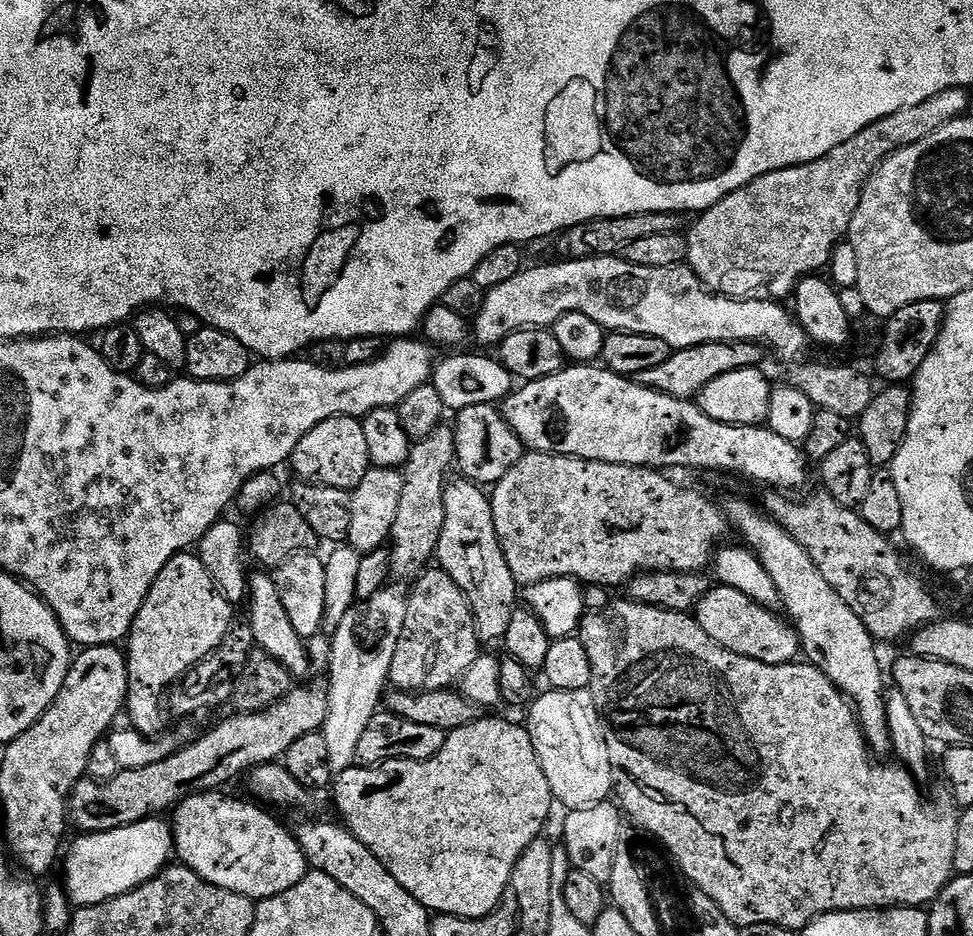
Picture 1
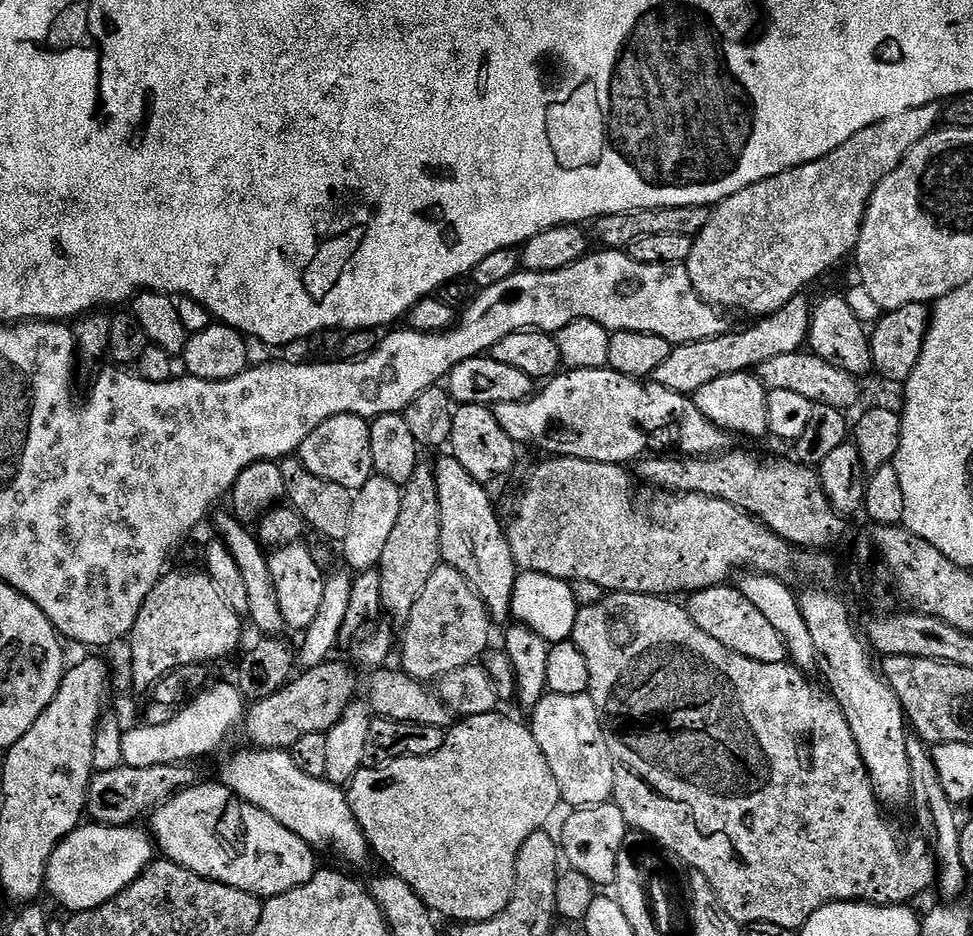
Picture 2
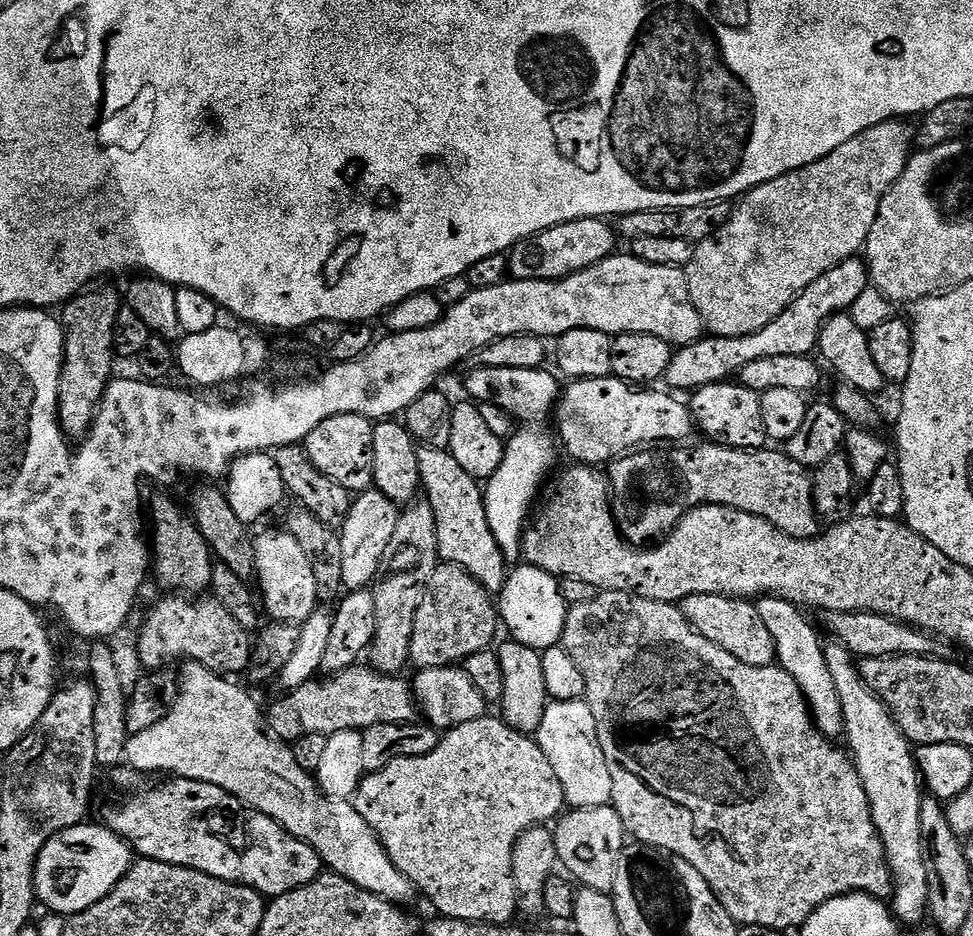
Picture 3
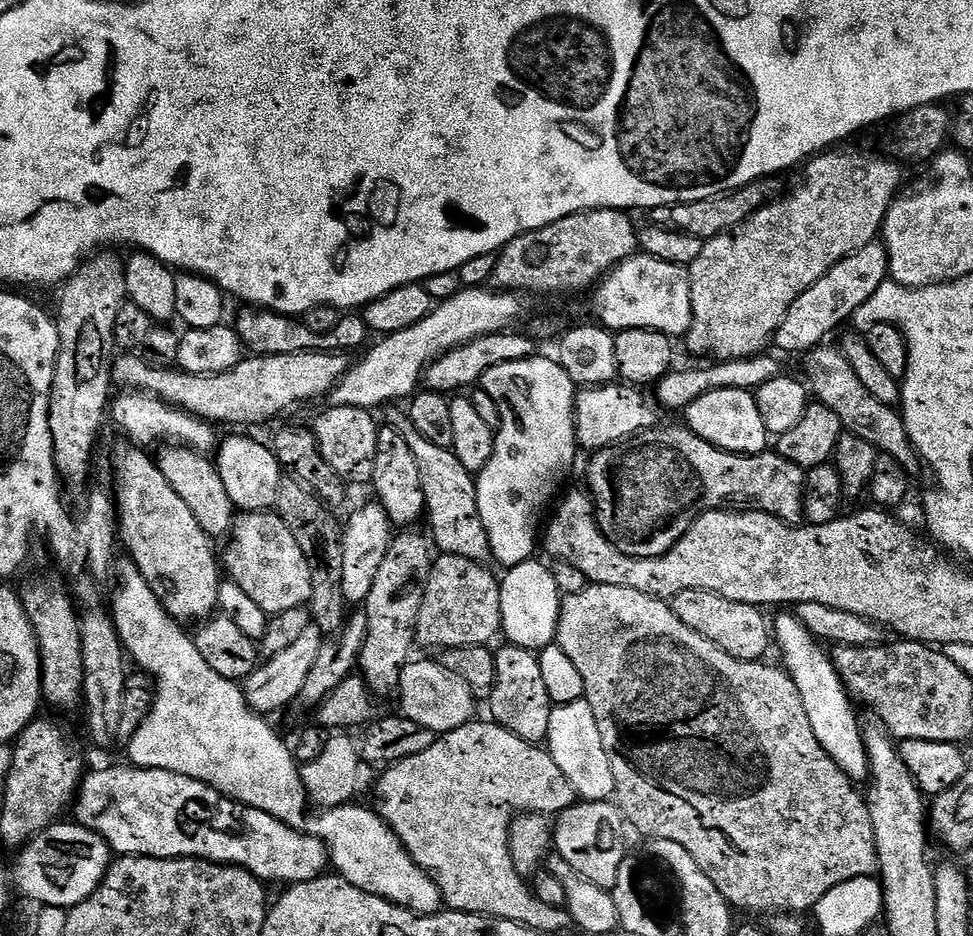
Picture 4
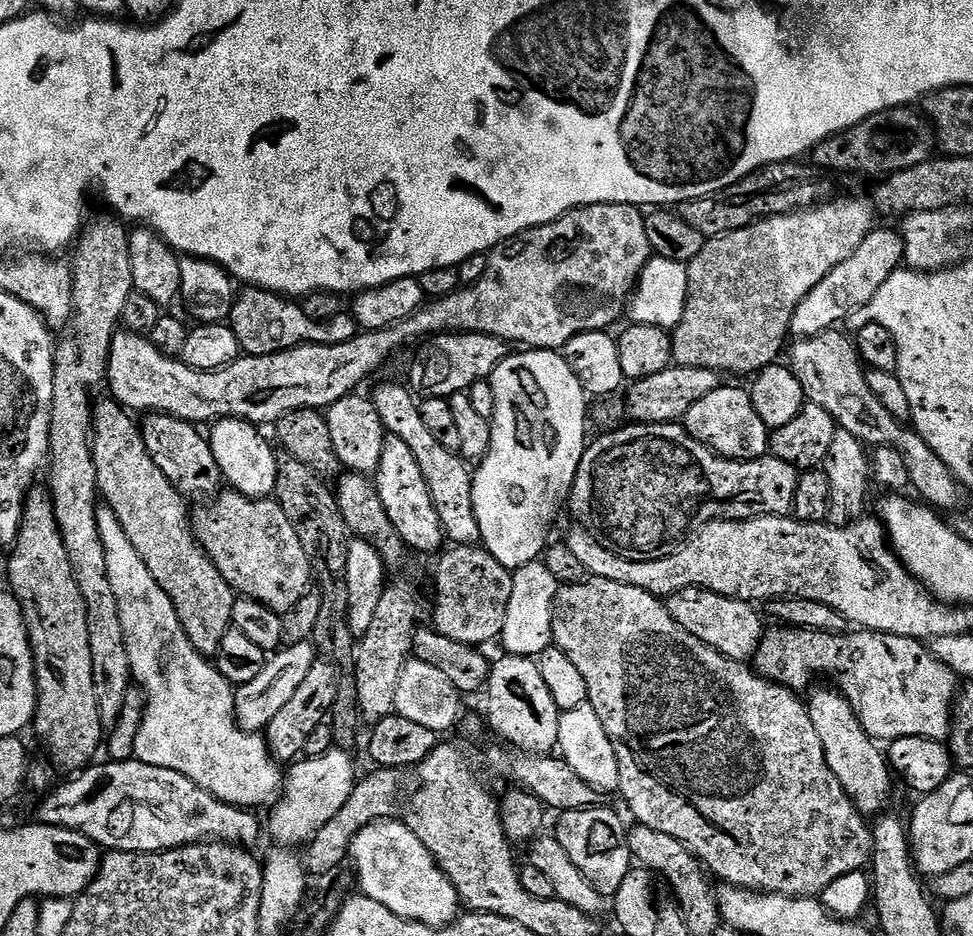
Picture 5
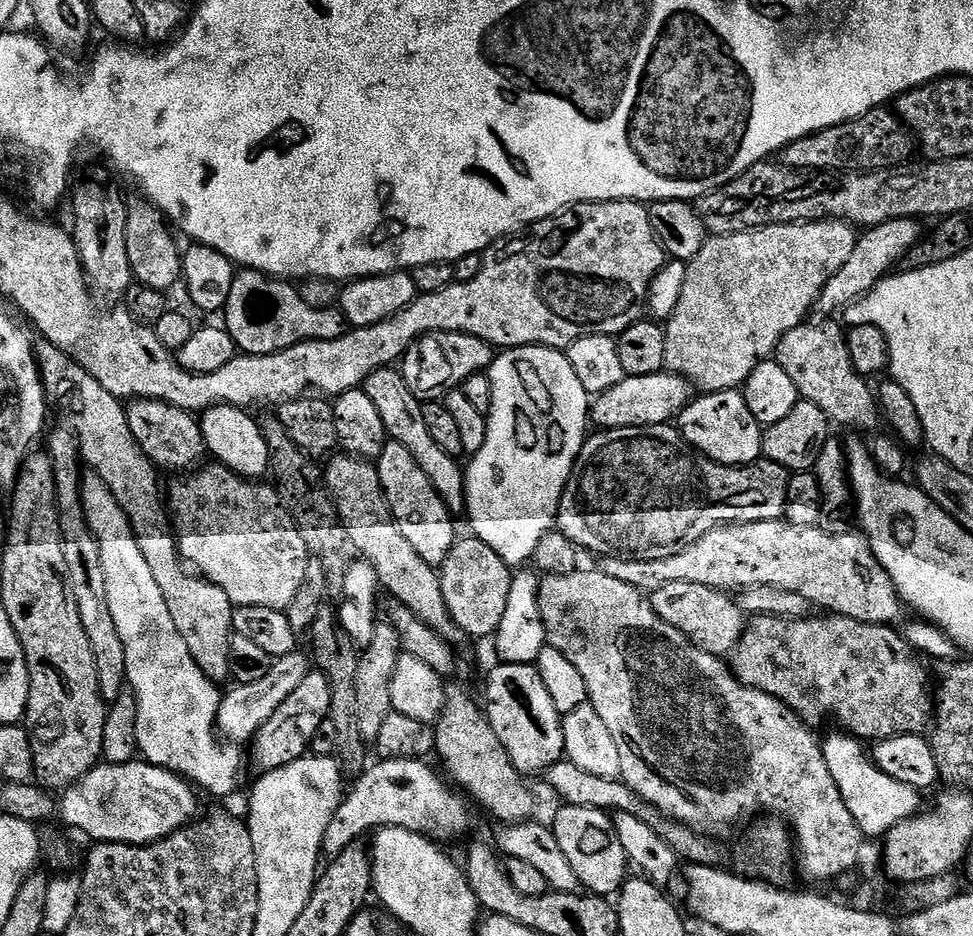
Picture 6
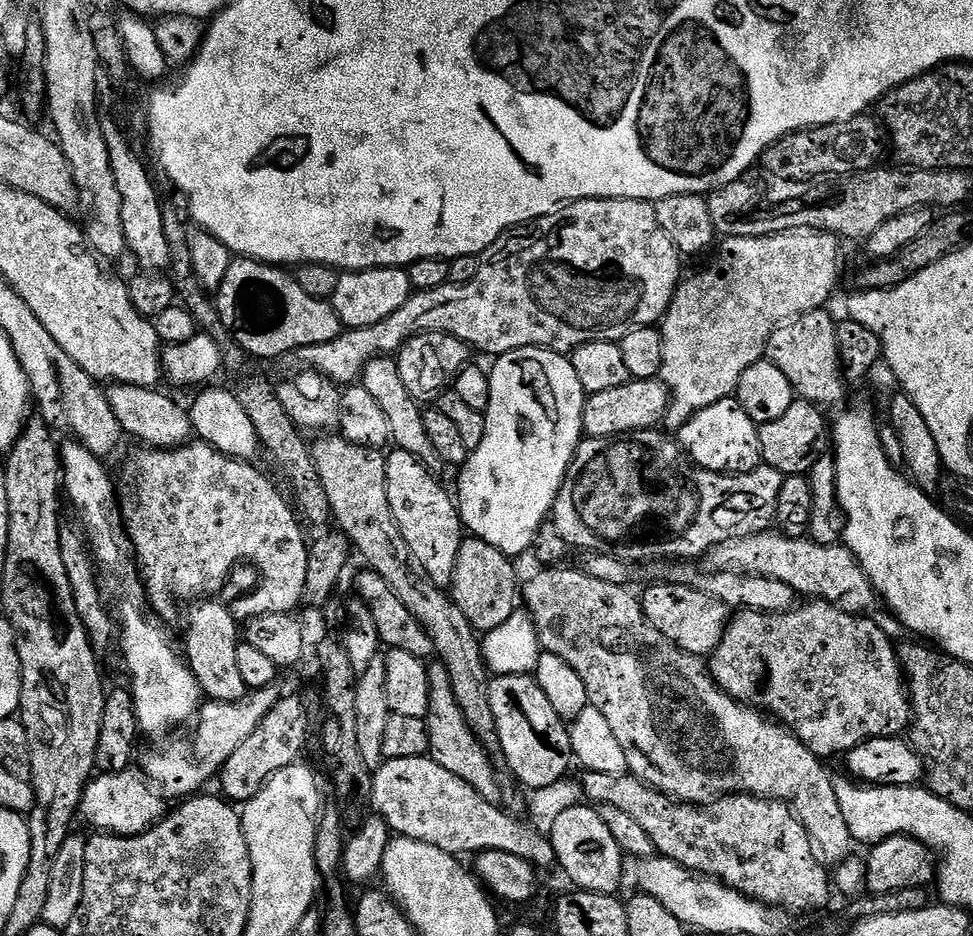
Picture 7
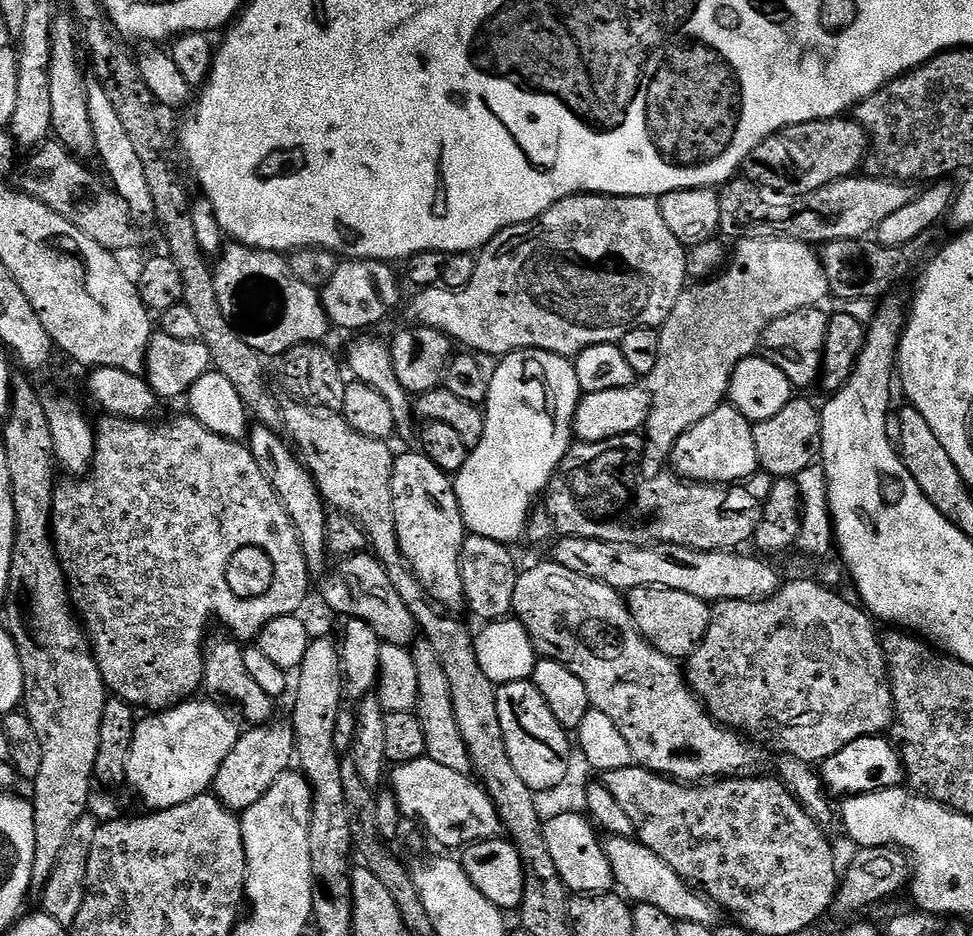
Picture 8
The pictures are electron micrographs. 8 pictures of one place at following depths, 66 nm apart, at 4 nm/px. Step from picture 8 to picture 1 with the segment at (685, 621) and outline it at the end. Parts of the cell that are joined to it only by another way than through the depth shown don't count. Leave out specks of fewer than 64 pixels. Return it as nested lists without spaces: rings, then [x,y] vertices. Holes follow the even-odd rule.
[[[723,586],[709,587],[694,609],[694,618],[702,630],[706,630],[706,634],[710,634],[710,638],[714,638],[714,642],[726,650],[767,664],[790,664],[801,655],[800,636],[783,615],[780,617],[776,614],[773,609],[764,608],[746,598],[742,590]]]

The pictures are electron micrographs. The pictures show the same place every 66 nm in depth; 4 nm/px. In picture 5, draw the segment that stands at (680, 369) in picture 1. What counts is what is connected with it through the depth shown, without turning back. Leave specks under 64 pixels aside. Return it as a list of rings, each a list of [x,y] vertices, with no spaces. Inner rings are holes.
[[[873,227],[872,232],[862,238],[862,246],[858,246],[858,250],[854,250],[846,262],[834,266],[834,270],[830,270],[830,274],[826,274],[826,278],[822,278],[822,282],[818,282],[818,286],[814,286],[814,290],[810,290],[802,302],[798,302],[794,318],[790,318],[789,333],[796,340],[805,340],[843,325],[854,310],[862,310],[862,306],[866,306],[870,298],[878,294],[882,282],[886,282],[890,274],[901,271],[903,264],[903,235],[897,229],[895,232],[892,228]]]

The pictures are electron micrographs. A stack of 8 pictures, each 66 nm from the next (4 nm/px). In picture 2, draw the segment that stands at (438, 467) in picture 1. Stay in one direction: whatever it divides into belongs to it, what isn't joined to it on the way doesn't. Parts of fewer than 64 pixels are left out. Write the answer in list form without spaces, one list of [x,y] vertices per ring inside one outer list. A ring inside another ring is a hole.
[[[421,462],[414,470],[412,481],[403,485],[402,510],[398,510],[398,522],[390,534],[390,539],[386,541],[386,550],[382,550],[378,565],[382,578],[380,603],[383,611],[392,612],[393,621],[407,621],[408,613],[414,610],[414,602],[422,598],[422,589],[426,587],[430,574],[434,574],[434,570],[442,563],[441,542],[442,506],[438,506],[436,473],[431,463]]]

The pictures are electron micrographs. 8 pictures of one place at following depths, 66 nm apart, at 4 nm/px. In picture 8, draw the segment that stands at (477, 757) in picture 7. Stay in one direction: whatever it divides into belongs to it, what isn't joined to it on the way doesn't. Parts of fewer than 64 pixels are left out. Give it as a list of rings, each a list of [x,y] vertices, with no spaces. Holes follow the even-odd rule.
[[[423,638],[411,645],[414,670],[418,672],[418,702],[414,709],[418,722],[422,722],[422,731],[426,738],[427,759],[447,766],[449,770],[458,770],[468,774],[472,772],[470,754],[466,742],[462,742],[462,730],[458,730],[458,718],[454,718],[454,704],[450,699],[450,682],[442,671],[442,662],[434,654],[434,646]]]

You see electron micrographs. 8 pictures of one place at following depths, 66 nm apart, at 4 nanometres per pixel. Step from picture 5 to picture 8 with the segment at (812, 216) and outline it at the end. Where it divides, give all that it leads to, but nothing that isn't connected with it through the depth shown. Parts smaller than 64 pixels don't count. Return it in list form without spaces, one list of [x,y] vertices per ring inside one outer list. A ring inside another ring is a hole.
[[[775,236],[774,238],[762,238],[761,240],[741,239],[740,245],[736,248],[736,253],[731,253],[730,259],[727,261],[726,267],[719,274],[701,279],[699,282],[692,282],[685,287],[684,292],[678,298],[678,302],[674,302],[674,310],[670,310],[670,318],[666,318],[666,322],[659,329],[660,345],[658,346],[658,362],[654,366],[652,373],[646,377],[646,391],[652,400],[652,405],[648,411],[648,421],[646,423],[646,452],[647,455],[671,457],[672,448],[678,442],[678,438],[682,434],[686,434],[686,430],[690,430],[690,426],[694,426],[698,422],[702,422],[702,418],[706,418],[706,414],[714,414],[714,410],[718,410],[720,404],[725,403],[728,395],[728,387],[732,381],[732,371],[738,366],[738,362],[742,362],[746,357],[753,355],[760,347],[760,335],[762,330],[766,330],[766,326],[770,322],[774,322],[778,318],[782,318],[791,312],[797,312],[803,308],[815,308],[823,305],[824,299],[829,299],[830,293],[828,283],[826,282],[826,274],[820,265],[820,258],[817,249],[811,244],[805,244],[802,240],[791,240],[785,236]]]

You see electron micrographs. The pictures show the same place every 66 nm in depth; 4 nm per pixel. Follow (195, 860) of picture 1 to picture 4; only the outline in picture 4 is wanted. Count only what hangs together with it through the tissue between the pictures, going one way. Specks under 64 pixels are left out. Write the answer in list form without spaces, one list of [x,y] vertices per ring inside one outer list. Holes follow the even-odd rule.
[[[127,767],[89,771],[81,780],[80,791],[74,797],[75,823],[89,828],[91,832],[97,832],[117,857],[153,856],[163,860],[213,860],[215,864],[245,868],[269,885],[284,884],[280,886],[310,882],[329,871],[330,853],[321,840],[294,830],[289,824],[282,823],[268,812],[249,808],[246,804],[223,796],[209,784],[186,778],[182,774],[174,774],[170,770]]]

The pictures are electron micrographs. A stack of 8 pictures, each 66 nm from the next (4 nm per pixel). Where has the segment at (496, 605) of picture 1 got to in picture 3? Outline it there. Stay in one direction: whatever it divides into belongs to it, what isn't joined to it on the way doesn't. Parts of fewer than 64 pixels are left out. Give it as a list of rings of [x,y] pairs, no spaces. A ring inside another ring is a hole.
[[[421,447],[418,466],[422,492],[434,510],[434,522],[438,526],[439,559],[445,564],[462,566],[462,570],[466,570],[487,592],[500,594],[507,582],[510,564],[504,559],[494,530],[490,528],[481,481],[466,474],[466,470],[454,462],[452,453],[443,448]]]

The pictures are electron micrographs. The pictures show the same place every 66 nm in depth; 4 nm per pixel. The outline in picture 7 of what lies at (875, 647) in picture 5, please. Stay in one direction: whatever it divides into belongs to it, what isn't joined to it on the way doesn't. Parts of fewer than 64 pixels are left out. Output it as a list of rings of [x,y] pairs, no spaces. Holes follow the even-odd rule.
[[[809,599],[807,602],[800,602],[789,612],[737,611],[728,621],[728,628],[724,631],[722,642],[718,642],[712,655],[707,657],[706,665],[709,674],[726,695],[741,705],[751,706],[753,709],[771,714],[789,732],[794,733],[815,756],[821,758],[829,758],[828,756],[834,755],[835,752],[846,754],[851,748],[857,748],[862,742],[879,736],[899,737],[903,733],[900,731],[903,728],[905,731],[912,719],[912,705],[906,691],[906,677],[902,671],[897,645],[886,634],[882,634],[881,630],[878,630],[872,618],[864,614],[843,612],[838,606],[827,604],[825,600]]]

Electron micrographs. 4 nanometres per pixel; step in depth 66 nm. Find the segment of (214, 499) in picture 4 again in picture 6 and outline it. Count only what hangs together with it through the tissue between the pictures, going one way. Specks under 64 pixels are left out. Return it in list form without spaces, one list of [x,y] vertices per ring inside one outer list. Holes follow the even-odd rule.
[[[133,400],[127,405],[127,410],[130,434],[134,434],[138,446],[157,469],[169,468],[176,472],[172,474],[180,474],[185,470],[195,469],[205,459],[203,456],[206,456],[206,449],[200,421],[193,413],[178,406],[170,406],[161,400]]]

